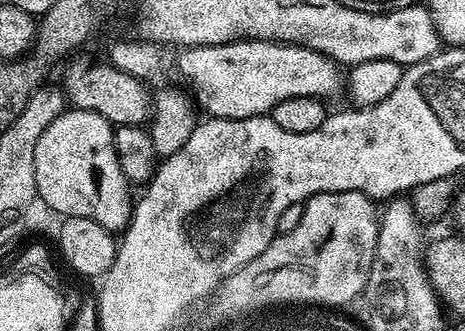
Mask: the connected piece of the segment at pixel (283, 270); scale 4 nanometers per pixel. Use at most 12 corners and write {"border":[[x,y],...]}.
{"border":[[361,192],[303,203],[227,278],[219,308],[362,295],[377,248]]}

